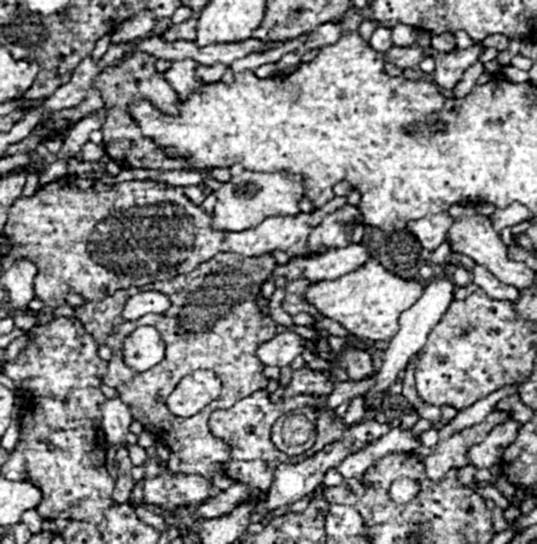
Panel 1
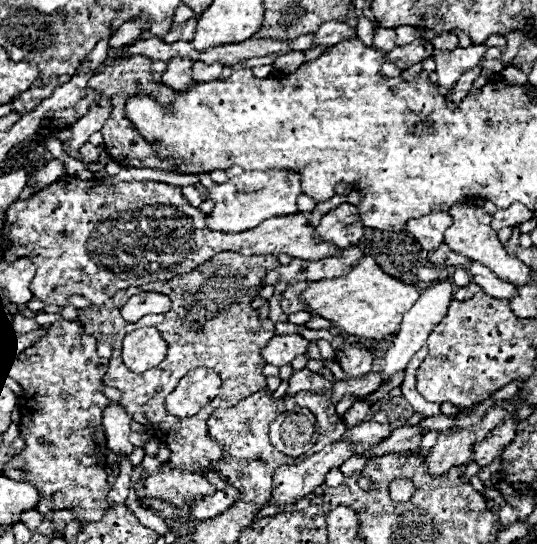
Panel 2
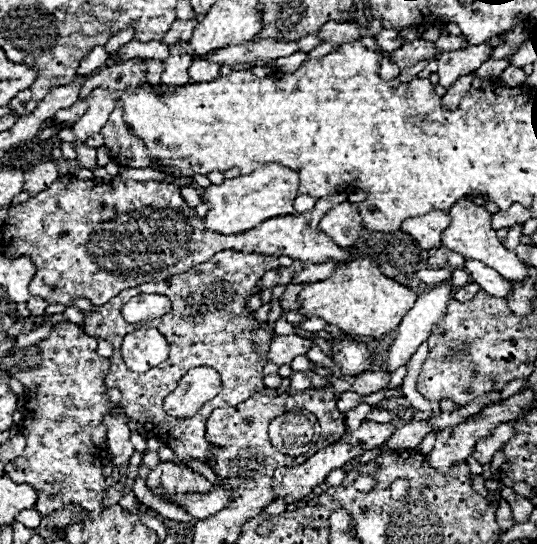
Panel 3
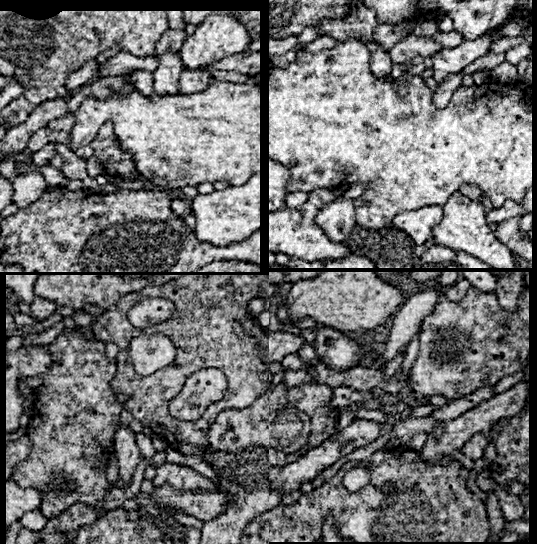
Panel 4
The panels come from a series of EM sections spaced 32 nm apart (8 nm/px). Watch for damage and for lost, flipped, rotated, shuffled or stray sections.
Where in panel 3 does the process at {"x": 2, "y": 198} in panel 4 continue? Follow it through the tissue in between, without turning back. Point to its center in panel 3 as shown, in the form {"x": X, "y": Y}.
{"x": 7, "y": 182}

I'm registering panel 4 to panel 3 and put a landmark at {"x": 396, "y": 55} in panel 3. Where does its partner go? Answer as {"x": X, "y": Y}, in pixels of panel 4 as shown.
{"x": 390, "y": 50}

